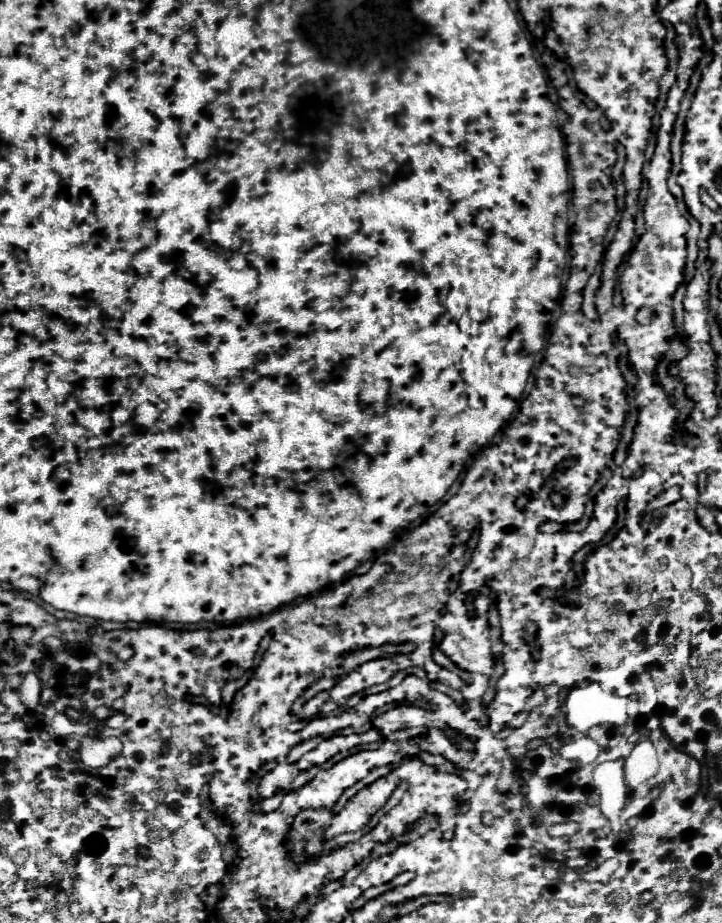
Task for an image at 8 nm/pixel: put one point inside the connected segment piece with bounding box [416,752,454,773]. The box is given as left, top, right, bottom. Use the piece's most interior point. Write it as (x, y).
(440, 762)

